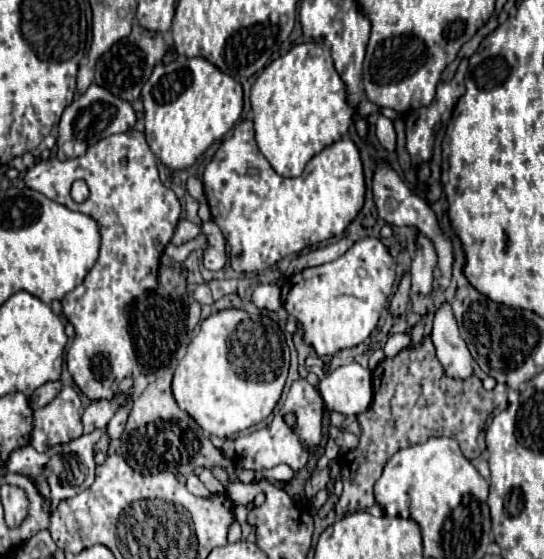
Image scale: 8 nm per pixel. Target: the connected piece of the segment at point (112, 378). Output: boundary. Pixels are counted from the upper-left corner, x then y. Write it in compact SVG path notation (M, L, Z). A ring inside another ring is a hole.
M135 129L97 141L81 157L39 161L27 171L23 181L47 199L89 215L99 223L99 259L85 281L61 299L61 305L63 315L75 327L75 339L67 351L67 369L75 385L91 401L111 399L117 391L117 383L129 377L138 365L125 307L155 289L161 255L179 223L179 199L161 183L157 159L143 133ZM77 179L83 179L91 191L91 197L81 205L69 195Z

